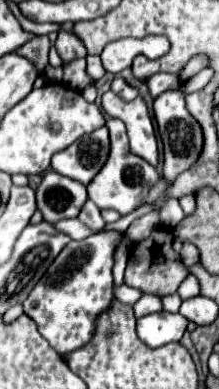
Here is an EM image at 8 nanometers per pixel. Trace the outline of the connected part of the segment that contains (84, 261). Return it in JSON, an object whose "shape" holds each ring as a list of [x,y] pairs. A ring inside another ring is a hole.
{"shape":[[[119,231],[95,233],[83,241],[71,241],[51,263],[43,279],[31,289],[23,307],[37,323],[39,333],[59,353],[67,355],[87,345],[95,333],[99,313],[103,313],[113,299],[113,263],[115,251],[121,243]]]}

